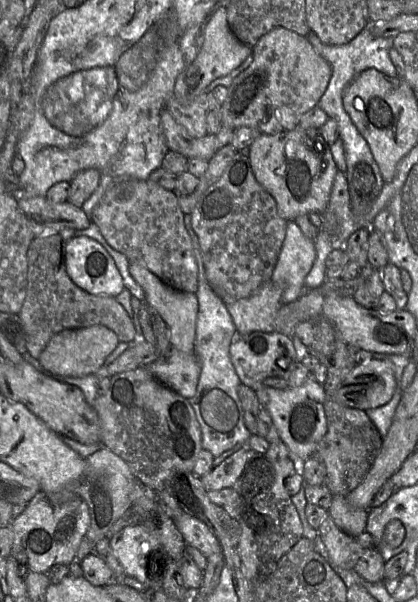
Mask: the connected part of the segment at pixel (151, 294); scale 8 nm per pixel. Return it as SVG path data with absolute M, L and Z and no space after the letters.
M130 263L130 273L145 293L145 302L162 317L170 331L172 347L184 353L195 352L196 325L198 316L198 299L195 293L174 289L164 283L150 270L136 263Z

